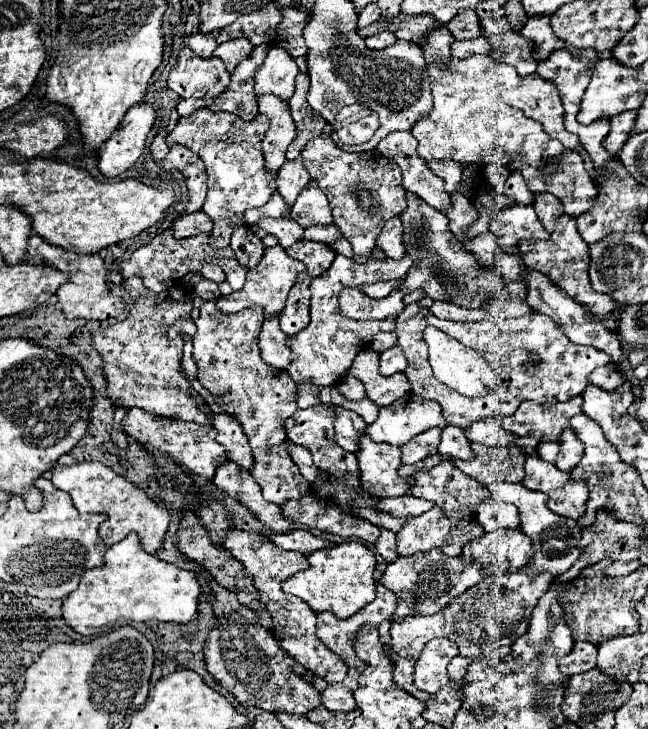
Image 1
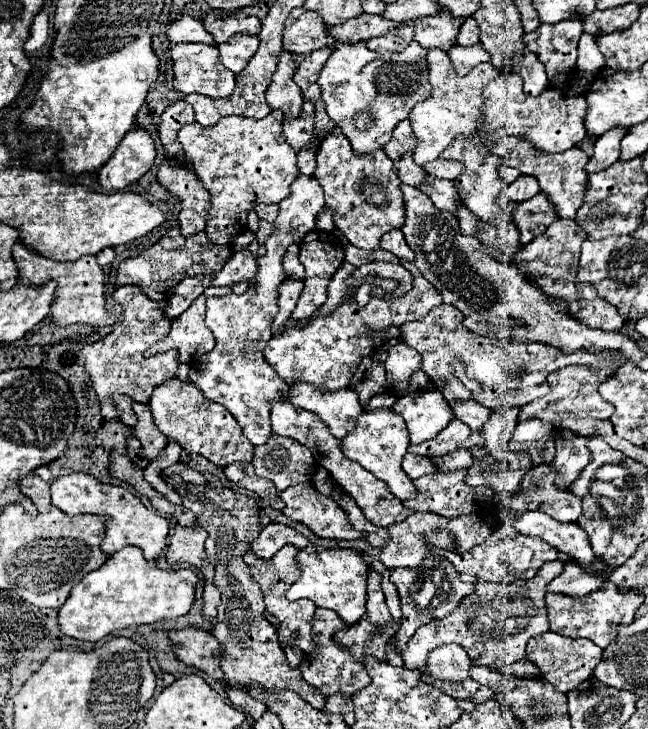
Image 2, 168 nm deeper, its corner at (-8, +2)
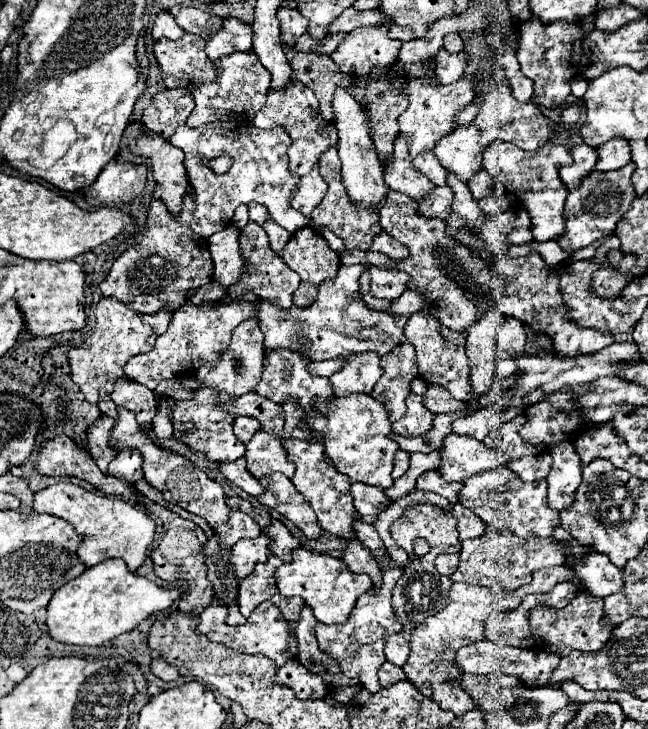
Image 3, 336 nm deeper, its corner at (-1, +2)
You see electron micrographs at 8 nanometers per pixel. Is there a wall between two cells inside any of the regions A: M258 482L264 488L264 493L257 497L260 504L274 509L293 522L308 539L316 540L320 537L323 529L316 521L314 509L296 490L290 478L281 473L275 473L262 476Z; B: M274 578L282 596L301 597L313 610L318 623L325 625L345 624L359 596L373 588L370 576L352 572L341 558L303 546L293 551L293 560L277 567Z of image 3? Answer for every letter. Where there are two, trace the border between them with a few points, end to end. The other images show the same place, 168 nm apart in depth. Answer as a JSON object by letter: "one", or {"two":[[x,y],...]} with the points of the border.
{"A":"one","B":"one"}

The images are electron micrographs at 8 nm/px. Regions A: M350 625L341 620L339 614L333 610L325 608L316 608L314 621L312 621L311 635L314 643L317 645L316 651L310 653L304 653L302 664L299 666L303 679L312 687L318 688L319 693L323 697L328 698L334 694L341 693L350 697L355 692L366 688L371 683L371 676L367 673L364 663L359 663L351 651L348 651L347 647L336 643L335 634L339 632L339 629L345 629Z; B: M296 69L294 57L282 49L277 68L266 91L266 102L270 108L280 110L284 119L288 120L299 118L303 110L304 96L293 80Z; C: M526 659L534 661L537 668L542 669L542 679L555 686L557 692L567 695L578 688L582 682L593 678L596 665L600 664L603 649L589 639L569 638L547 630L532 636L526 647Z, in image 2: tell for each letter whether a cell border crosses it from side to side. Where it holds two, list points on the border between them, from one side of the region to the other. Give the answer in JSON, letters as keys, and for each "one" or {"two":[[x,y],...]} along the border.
{"A":"one","B":"one","C":"one"}

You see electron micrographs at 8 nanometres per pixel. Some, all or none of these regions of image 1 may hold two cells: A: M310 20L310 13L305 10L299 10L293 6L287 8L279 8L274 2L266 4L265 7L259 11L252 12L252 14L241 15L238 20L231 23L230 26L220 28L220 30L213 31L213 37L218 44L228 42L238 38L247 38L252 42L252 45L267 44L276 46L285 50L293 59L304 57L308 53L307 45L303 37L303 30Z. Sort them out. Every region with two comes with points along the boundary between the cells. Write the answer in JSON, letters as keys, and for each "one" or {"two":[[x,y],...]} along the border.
{"A":{"two":[[280,8],[281,16],[274,30],[275,45]]}}

